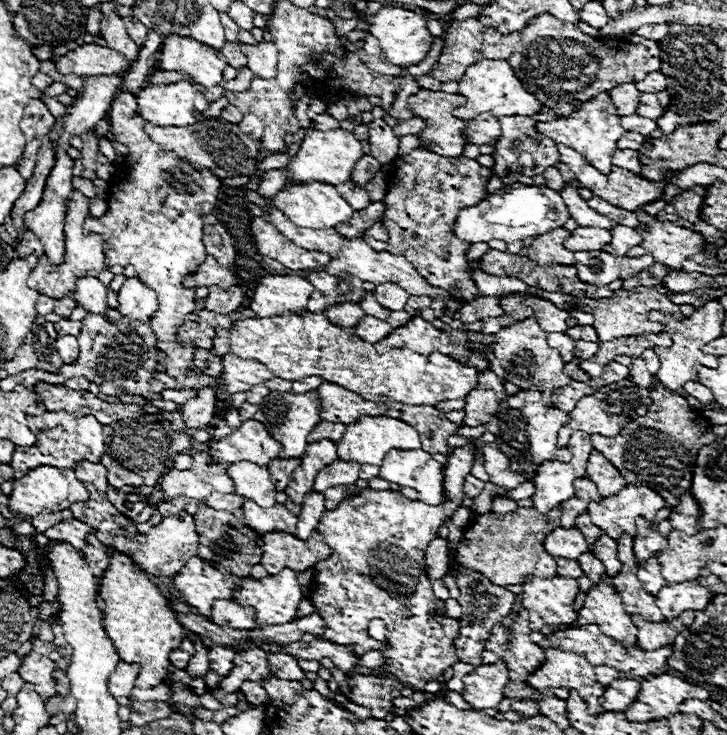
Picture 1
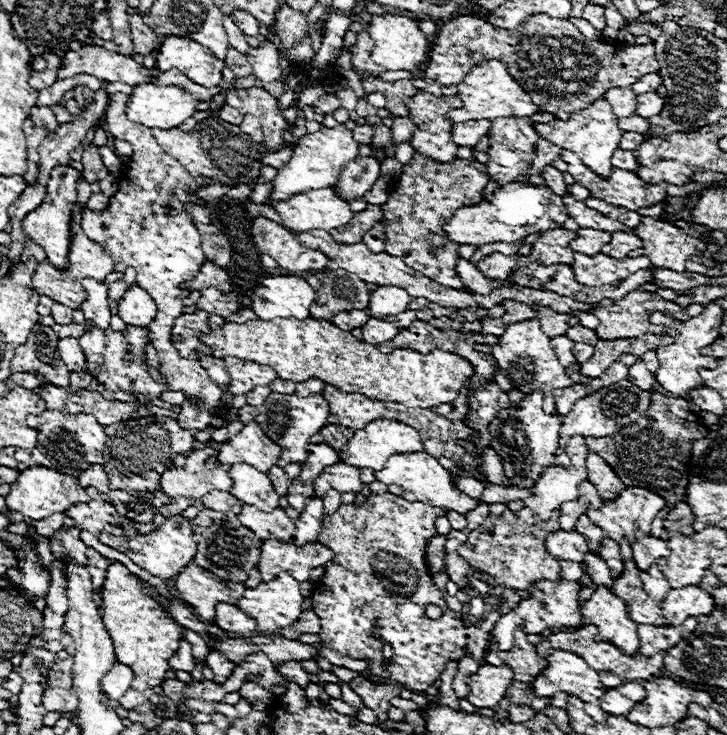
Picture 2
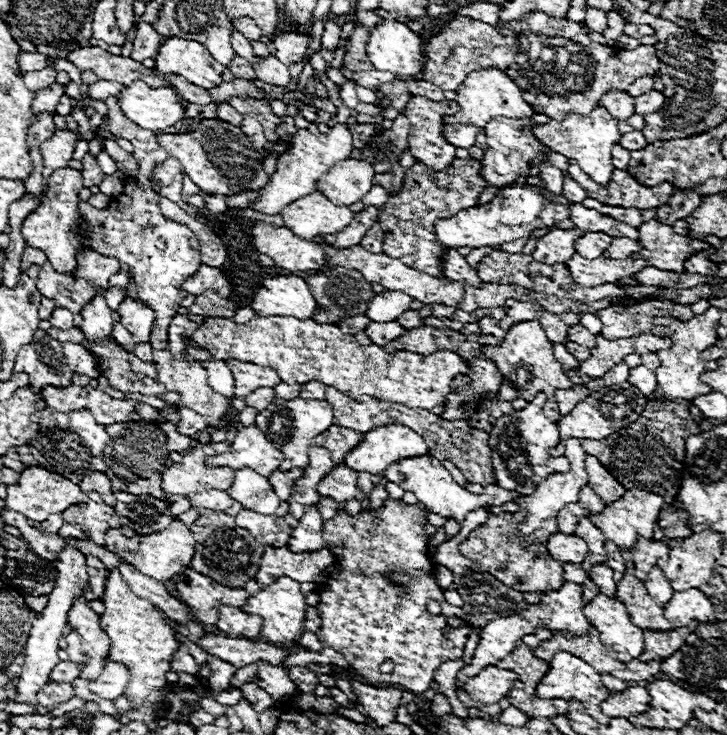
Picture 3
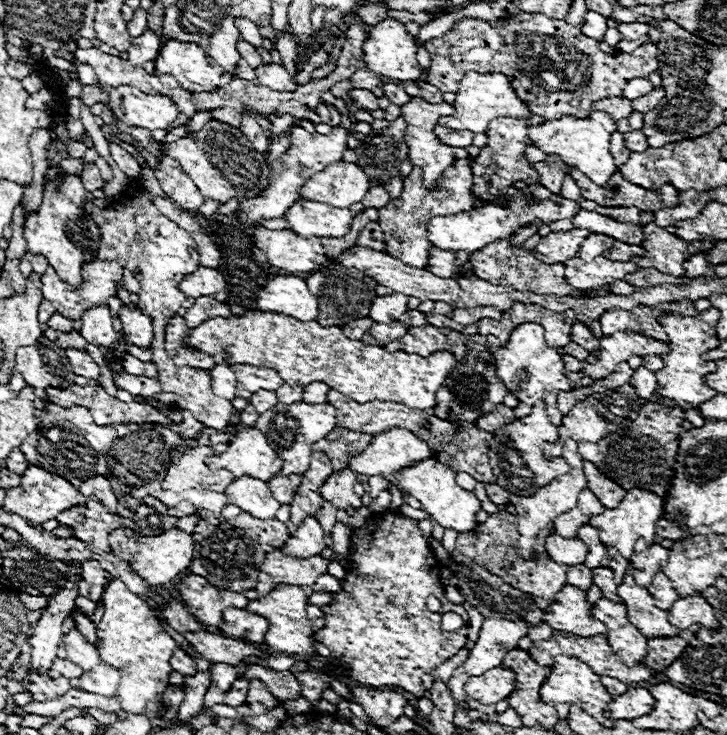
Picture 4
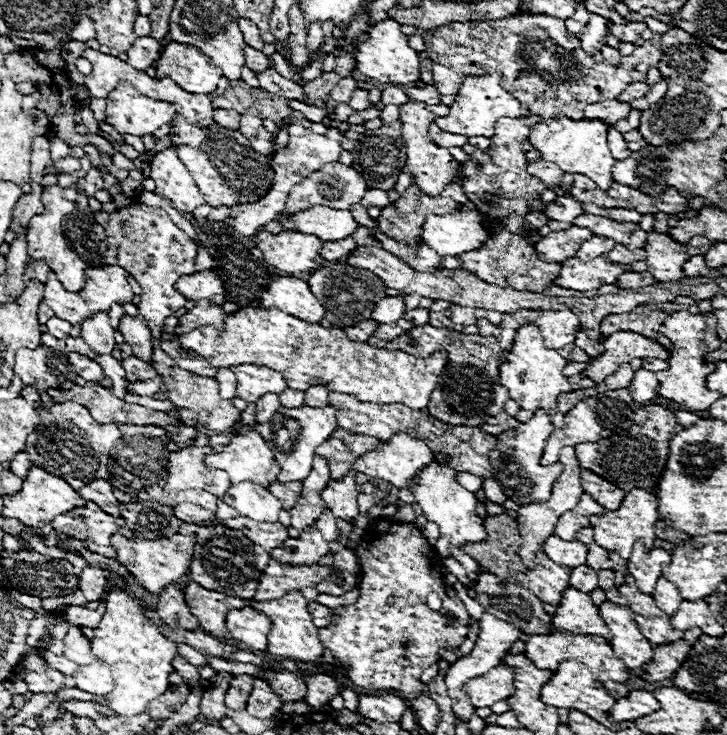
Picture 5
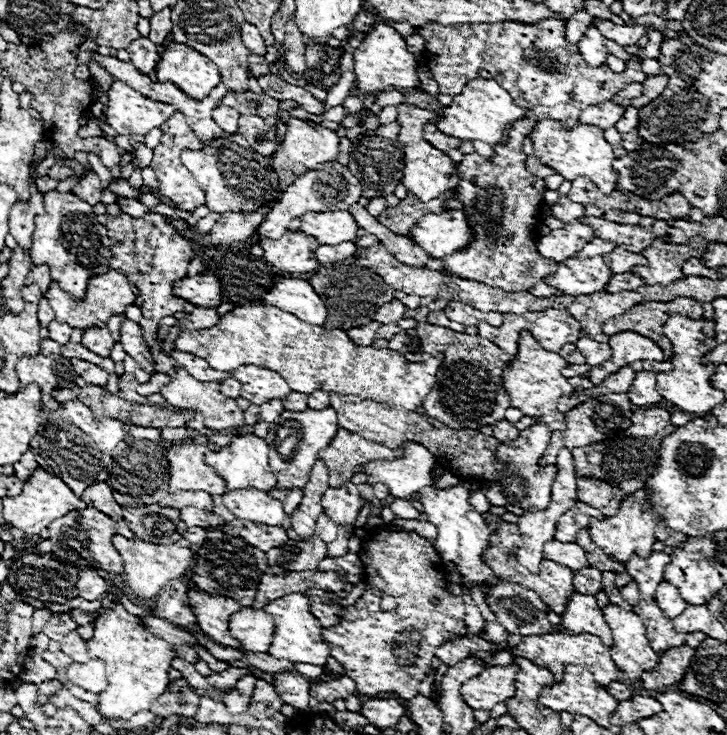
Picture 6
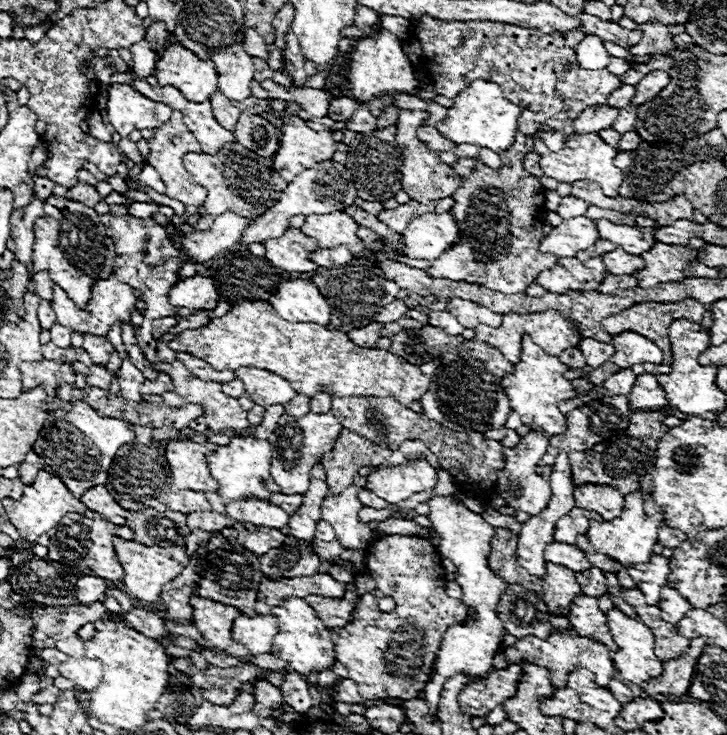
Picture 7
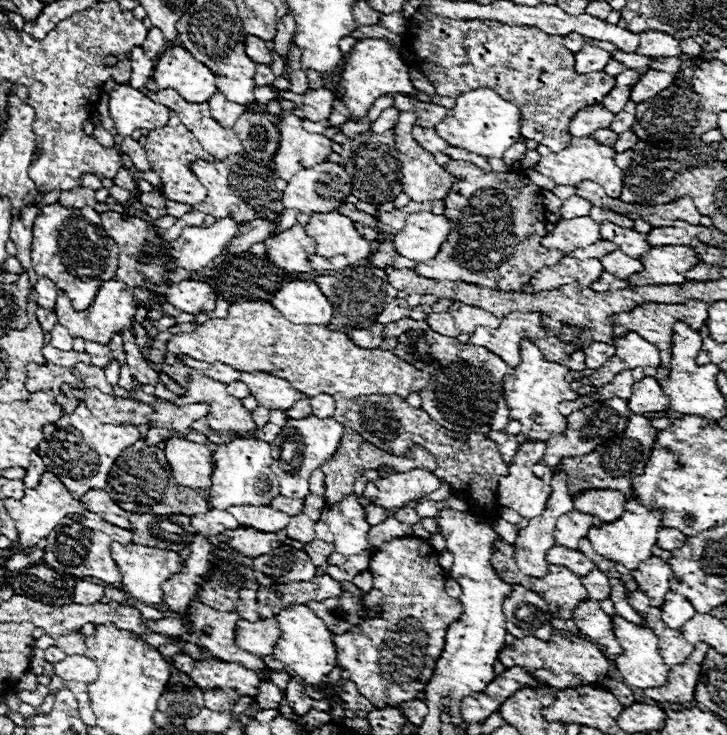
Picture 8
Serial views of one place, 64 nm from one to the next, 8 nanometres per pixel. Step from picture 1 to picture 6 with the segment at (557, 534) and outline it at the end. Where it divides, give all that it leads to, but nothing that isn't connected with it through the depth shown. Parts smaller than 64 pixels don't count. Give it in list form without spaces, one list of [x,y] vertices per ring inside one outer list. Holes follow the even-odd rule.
[[[550,540],[544,546],[544,558],[552,560],[556,564],[564,564],[566,568],[572,570],[580,570],[580,568],[588,568],[588,560],[586,560],[586,552],[578,546],[578,544],[560,544],[558,540]]]

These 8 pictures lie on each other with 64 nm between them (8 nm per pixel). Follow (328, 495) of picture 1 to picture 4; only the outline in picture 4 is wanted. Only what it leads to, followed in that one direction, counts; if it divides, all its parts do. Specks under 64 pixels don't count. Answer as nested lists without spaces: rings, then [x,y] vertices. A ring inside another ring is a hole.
[[[324,502],[324,508],[316,514],[316,520],[320,522],[324,536],[330,536],[332,528],[336,524],[336,508],[332,508],[328,502]]]

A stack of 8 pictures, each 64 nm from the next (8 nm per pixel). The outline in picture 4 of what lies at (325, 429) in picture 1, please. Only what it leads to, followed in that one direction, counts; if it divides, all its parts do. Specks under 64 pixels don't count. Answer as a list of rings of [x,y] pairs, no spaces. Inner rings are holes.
[[[334,428],[324,440],[320,440],[314,450],[324,452],[330,458],[332,470],[340,472],[344,468],[348,468],[350,460],[360,454],[364,448],[368,448],[368,444],[372,442],[370,434],[360,434],[360,432],[352,432],[346,428]]]

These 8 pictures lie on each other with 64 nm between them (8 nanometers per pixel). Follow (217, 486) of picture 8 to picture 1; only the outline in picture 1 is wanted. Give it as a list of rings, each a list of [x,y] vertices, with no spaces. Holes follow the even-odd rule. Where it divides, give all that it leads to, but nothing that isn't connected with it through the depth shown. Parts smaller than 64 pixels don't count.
[[[248,420],[226,438],[210,442],[212,462],[222,464],[248,460],[258,466],[268,466],[274,458],[278,458],[278,454],[280,442],[272,440],[266,428],[256,420]]]

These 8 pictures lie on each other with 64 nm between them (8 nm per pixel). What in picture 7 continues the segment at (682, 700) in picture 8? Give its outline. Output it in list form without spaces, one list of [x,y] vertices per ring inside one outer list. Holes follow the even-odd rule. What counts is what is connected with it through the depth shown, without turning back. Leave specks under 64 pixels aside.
[[[698,638],[698,646],[690,646],[684,656],[680,656],[672,662],[664,662],[664,674],[660,676],[660,680],[650,680],[648,684],[642,686],[642,690],[648,696],[662,694],[662,696],[684,698],[688,694],[694,666],[696,666],[698,658],[702,656],[704,646],[706,646],[706,640]]]

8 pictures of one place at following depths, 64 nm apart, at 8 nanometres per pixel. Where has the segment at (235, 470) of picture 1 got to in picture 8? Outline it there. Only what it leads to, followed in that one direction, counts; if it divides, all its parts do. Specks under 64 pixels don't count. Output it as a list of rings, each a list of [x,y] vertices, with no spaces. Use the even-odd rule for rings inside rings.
[[[232,506],[228,512],[232,512],[242,526],[256,528],[260,532],[280,532],[290,522],[288,514],[276,512],[270,506]]]

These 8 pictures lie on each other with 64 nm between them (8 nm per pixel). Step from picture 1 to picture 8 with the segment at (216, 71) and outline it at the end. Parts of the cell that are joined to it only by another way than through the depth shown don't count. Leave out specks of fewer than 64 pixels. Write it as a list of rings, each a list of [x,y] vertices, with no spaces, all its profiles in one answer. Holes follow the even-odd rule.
[[[174,46],[162,52],[154,66],[152,78],[158,90],[172,88],[184,100],[194,104],[208,102],[208,98],[218,92],[216,76],[182,46]]]

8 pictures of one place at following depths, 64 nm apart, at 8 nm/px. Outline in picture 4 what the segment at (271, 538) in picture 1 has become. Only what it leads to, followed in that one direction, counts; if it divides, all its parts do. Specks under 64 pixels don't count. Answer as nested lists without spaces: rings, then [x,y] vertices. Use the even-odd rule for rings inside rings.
[[[276,550],[276,552],[266,554],[266,560],[260,568],[256,592],[258,596],[266,596],[278,584],[312,586],[316,578],[326,572],[328,572],[328,560],[324,560],[322,556],[314,556],[312,560],[296,560]]]

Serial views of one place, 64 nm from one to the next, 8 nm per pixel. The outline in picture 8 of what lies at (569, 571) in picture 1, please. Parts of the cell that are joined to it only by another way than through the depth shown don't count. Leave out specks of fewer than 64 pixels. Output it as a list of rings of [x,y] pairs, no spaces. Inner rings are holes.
[[[592,570],[588,576],[582,578],[584,588],[588,588],[588,594],[592,600],[606,600],[610,596],[610,584],[608,576],[600,570]]]

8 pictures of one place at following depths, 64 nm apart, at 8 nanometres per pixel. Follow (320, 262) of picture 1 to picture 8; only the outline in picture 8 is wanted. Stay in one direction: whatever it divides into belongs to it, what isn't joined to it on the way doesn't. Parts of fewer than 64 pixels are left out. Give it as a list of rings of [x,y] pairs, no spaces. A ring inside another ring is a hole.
[[[294,224],[290,230],[264,240],[268,258],[290,272],[310,272],[308,256],[314,254],[316,242],[306,234],[302,224]]]

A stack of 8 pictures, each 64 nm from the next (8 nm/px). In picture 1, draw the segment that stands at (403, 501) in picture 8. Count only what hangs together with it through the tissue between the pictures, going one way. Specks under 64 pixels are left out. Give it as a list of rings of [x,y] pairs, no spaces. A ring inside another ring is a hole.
[[[374,416],[374,418],[360,418],[360,422],[350,424],[348,432],[338,444],[338,458],[346,462],[358,462],[358,464],[374,464],[380,466],[388,450],[400,448],[400,450],[420,450],[420,436],[418,432],[404,424],[402,420],[396,418],[386,418],[386,416]]]

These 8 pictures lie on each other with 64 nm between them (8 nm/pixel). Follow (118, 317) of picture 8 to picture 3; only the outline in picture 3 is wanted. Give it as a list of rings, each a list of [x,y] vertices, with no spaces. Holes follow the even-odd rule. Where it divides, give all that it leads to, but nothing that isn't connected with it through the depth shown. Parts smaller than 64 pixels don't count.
[[[86,248],[84,252],[80,252],[78,256],[78,268],[76,268],[76,276],[74,278],[68,278],[68,276],[62,276],[58,274],[48,262],[42,266],[40,274],[38,274],[38,280],[36,280],[36,286],[40,290],[42,296],[54,300],[56,308],[68,308],[72,314],[80,314],[80,310],[84,308],[84,304],[88,304],[96,294],[98,294],[98,288],[102,290],[108,290],[110,288],[110,282],[108,278],[118,274],[120,272],[120,264],[118,260],[114,258],[108,258],[108,256],[102,256],[98,252],[94,252],[92,248]]]

